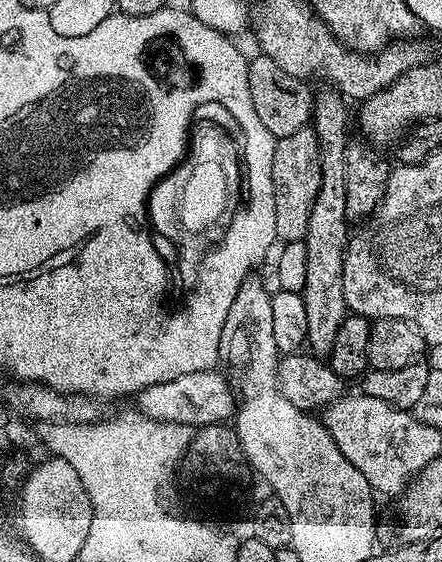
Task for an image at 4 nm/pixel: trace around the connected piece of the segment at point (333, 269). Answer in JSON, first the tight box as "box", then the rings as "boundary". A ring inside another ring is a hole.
{"box":[303,88,351,356],"boundary":[[[325,88],[313,99],[311,111],[311,129],[317,133],[319,156],[321,157],[321,179],[319,194],[315,196],[315,204],[311,204],[311,218],[307,220],[307,236],[304,243],[307,248],[307,284],[303,297],[307,304],[307,346],[314,355],[327,356],[335,344],[335,332],[339,332],[339,324],[347,316],[347,307],[343,300],[343,260],[345,246],[349,242],[351,222],[347,216],[347,164],[345,163],[345,128],[348,126],[349,114],[345,111],[346,99],[333,88]]]}

